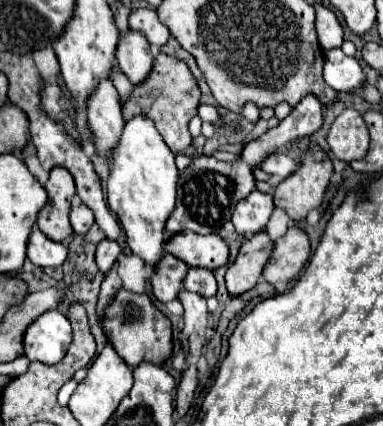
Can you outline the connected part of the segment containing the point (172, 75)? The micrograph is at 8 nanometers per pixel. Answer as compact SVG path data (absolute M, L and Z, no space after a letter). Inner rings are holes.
M160 53L154 59L154 69L152 69L150 77L140 87L134 87L132 95L128 97L126 105L122 107L122 113L124 113L124 121L130 121L136 115L148 117L150 121L154 121L154 127L158 129L158 133L166 139L166 145L174 153L184 153L192 145L192 135L188 131L188 123L196 115L198 105L200 105L200 87L194 79L192 71L188 69L188 65L184 61L180 61L178 57Z

